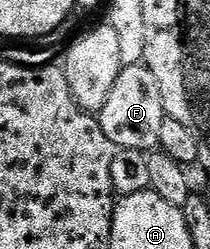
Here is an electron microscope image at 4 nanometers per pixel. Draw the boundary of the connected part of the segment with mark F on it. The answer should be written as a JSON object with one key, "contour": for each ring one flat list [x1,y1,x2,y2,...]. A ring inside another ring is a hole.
{"contour":[[144,63,122,67,99,113,103,134,111,138,114,149,126,148,143,153,156,149,159,145,159,129,165,118,163,94,159,94,159,82,155,82,155,74,151,74]]}

